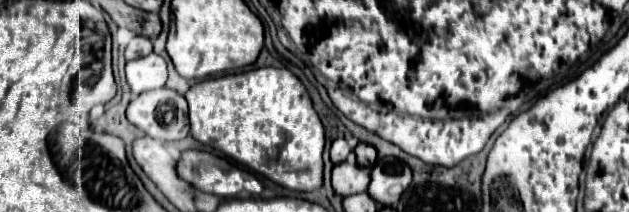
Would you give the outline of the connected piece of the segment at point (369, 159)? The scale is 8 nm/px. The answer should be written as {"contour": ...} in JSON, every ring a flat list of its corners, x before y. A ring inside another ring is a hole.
{"contour":[[360,142,360,144,354,148,354,152,356,152,356,160,358,160,358,164,360,164,362,168,372,168,372,166,376,164,378,152,376,152,374,146]]}

